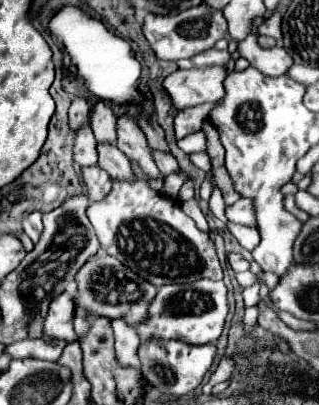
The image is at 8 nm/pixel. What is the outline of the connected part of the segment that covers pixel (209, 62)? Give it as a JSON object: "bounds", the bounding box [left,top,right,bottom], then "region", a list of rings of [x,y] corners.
{"bounds":[177,48,231,68],"region":[[[211,48],[211,50],[203,52],[203,54],[199,54],[199,56],[193,56],[191,60],[179,60],[177,64],[179,64],[179,68],[189,68],[189,66],[225,66],[229,62],[229,58],[231,56],[229,56],[227,50],[219,52],[219,50]]]}

